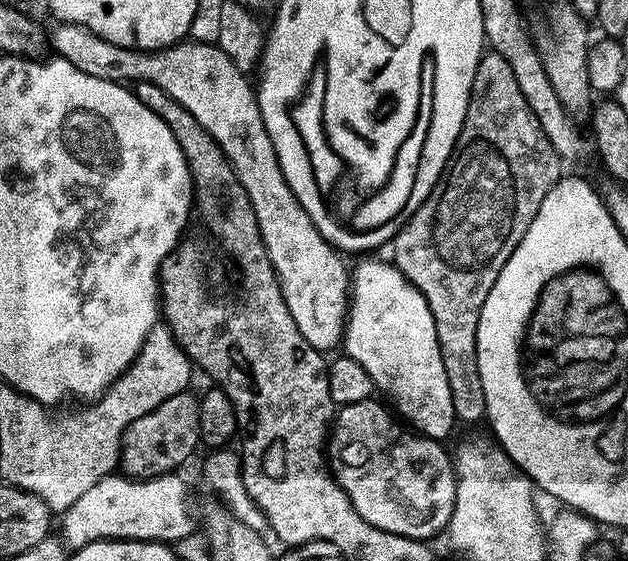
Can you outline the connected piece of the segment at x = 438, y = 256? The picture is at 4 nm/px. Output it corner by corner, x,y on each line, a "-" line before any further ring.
492,52
482,53
480,59
481,63
475,72
473,90
469,97
467,116
461,129
461,135
457,138
456,151
441,181
437,183
436,188
427,196
427,200
421,203
421,207
413,212
408,222
398,230
391,243
391,249
393,249
391,261
393,265
400,268
403,276
407,276
407,280
411,280
411,284
415,284
415,288
419,288
419,292
423,292
423,296
431,308
431,316
435,316
435,332
439,336
443,364
447,368
447,376
450,380
458,380
457,378
463,377
465,370
470,376
476,375
477,329
479,328
479,316
483,312
483,304
487,300
491,288
495,288
495,280
499,280
499,272
503,272
507,260
511,260
515,248
519,248
527,228
531,228
531,220
535,220
535,216
543,204
543,196
547,196
547,192
551,192
551,188
563,177
563,170
561,170
563,161
556,154
551,141
544,135
543,128
540,127
539,120
536,119
535,112
532,111
529,102
530,95
525,94
519,88
519,83
515,80
515,72
511,72
511,67
507,64
507,60
503,60
503,56

